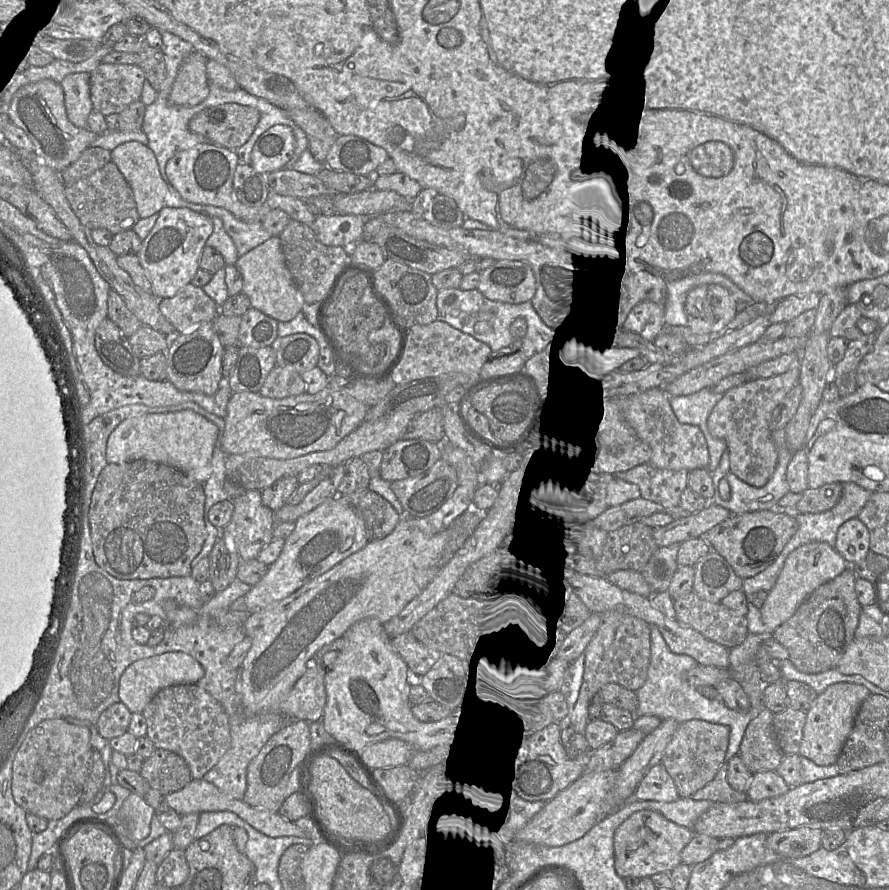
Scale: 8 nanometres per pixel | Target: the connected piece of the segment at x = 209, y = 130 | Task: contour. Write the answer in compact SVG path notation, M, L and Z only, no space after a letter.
M224 103L206 108L196 114L189 121L189 129L193 133L202 135L215 146L236 150L249 139L259 120L260 112L254 107L237 103Z

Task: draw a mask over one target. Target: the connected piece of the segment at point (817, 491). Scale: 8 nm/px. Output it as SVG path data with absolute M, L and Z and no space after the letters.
M842 483L825 484L819 488L808 488L802 493L795 509L800 513L822 513L832 509L842 495Z

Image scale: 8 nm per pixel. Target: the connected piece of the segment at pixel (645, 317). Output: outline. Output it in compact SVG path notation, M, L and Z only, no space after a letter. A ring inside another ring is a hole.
M644 302L631 316L627 329L631 333L639 333L646 341L654 342L664 326L664 307Z

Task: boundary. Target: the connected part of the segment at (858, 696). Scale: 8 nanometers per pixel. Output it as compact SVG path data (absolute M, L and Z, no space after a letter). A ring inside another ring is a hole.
M847 682L830 685L819 694L806 712L806 722L798 754L819 766L835 764L853 729L860 706L870 694L871 692L865 686Z

